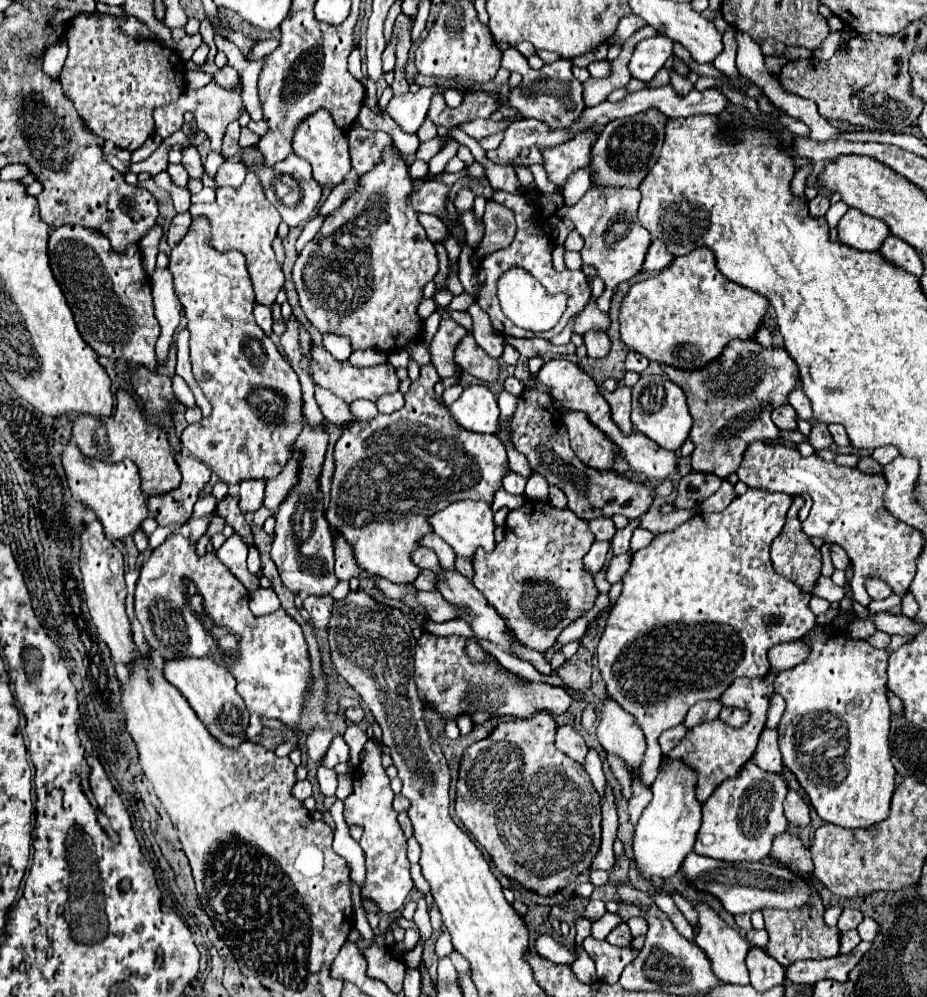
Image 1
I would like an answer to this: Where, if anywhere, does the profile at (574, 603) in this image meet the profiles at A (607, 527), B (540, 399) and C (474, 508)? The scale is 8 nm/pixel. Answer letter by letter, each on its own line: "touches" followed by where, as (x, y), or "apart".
A: touches (591, 531)
B: touches (575, 513)
C: touches (490, 550)

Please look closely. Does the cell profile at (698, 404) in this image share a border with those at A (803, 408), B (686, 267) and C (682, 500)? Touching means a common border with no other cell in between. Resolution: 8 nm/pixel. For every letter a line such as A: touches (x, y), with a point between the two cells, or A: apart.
A: touches (791, 391)
B: touches (710, 363)
C: touches (708, 474)

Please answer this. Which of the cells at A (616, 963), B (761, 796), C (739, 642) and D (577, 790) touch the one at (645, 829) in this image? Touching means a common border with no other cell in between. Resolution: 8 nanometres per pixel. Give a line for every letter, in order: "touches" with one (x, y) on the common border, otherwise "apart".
A: apart
B: touches (699, 828)
C: touches (658, 771)
D: apart

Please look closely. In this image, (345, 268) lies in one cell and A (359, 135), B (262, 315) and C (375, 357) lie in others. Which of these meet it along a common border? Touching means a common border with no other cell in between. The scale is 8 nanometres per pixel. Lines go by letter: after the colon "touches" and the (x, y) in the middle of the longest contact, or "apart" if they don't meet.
A: touches (378, 161)
B: apart
C: touches (371, 348)

